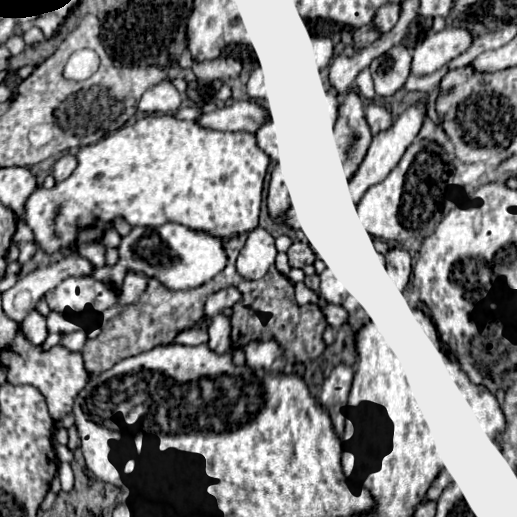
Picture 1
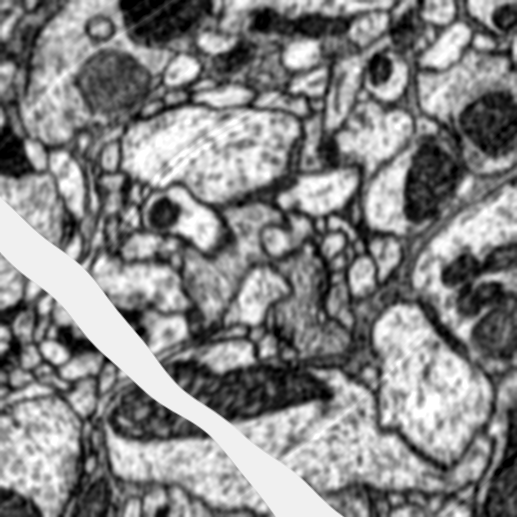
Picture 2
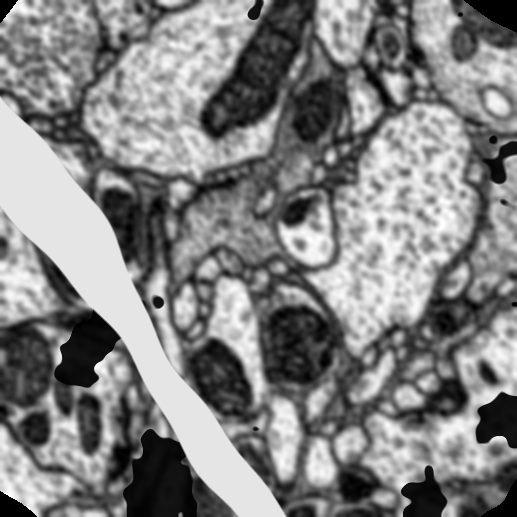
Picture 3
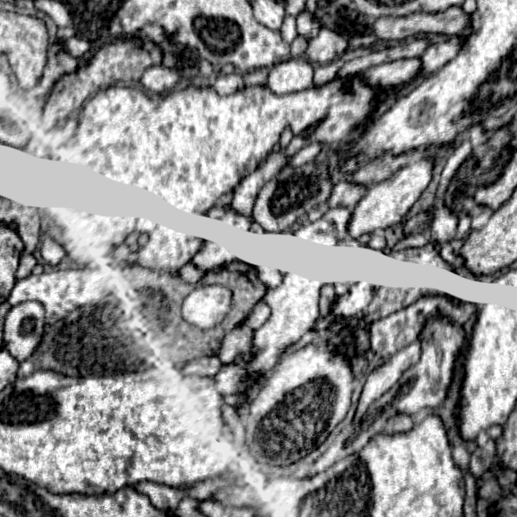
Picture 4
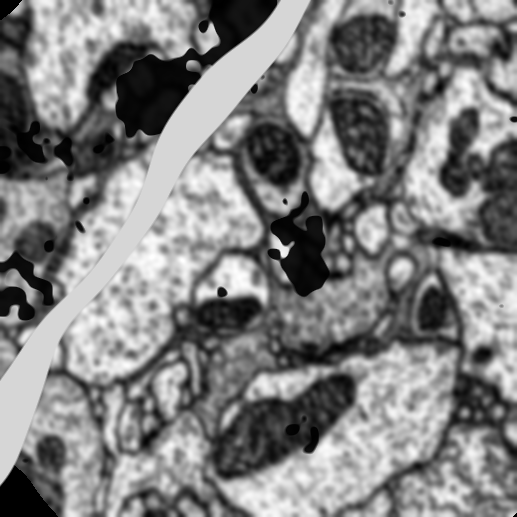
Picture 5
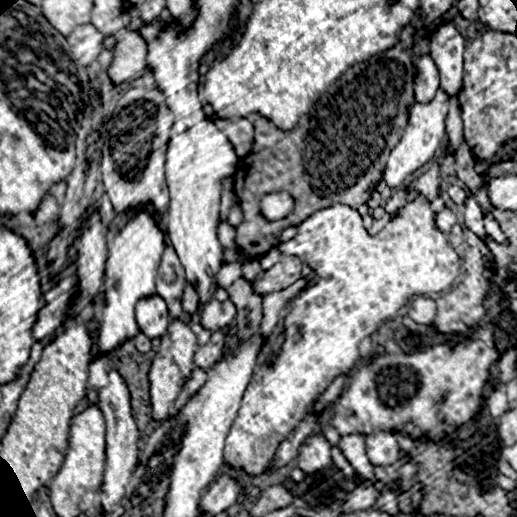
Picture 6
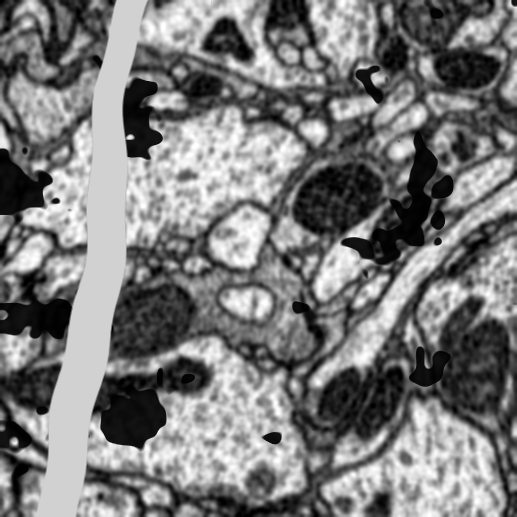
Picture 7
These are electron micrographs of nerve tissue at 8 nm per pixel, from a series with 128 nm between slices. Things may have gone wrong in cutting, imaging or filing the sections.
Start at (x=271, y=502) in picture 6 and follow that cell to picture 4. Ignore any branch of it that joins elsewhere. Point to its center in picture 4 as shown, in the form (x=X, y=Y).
(x=454, y=22)

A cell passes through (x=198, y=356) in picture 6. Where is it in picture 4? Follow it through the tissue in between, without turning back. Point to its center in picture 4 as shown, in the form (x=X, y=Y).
(x=346, y=195)

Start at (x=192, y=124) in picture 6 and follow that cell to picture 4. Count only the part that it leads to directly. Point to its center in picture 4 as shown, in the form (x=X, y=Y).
(x=295, y=306)

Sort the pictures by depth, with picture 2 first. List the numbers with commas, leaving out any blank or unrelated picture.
2, 1, 5, 3, 7, 4, 6

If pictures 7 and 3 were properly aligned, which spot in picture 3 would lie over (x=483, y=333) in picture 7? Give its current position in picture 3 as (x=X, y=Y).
(x=38, y=378)

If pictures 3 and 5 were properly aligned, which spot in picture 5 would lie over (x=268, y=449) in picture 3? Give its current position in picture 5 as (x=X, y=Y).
(x=326, y=73)

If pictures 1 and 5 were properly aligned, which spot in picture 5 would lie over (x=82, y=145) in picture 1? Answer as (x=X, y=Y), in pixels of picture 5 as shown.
(x=59, y=268)

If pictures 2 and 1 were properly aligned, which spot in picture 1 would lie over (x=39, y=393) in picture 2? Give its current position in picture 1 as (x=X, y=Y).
(x=24, y=381)

